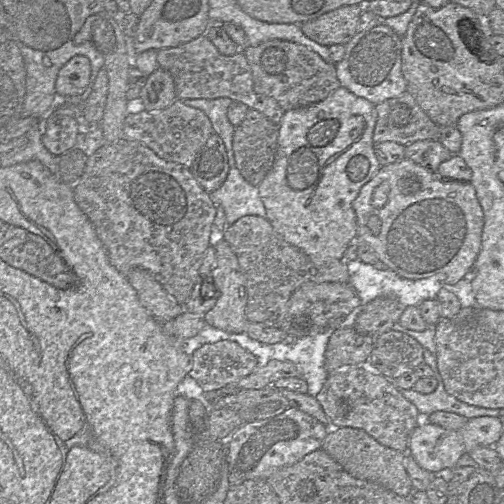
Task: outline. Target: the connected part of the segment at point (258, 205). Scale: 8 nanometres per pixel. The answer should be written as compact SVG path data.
M231 167L224 183L215 191L209 193L215 206L221 206L225 212L226 227L246 215L256 215L266 218L266 209L259 196L257 186L248 183L236 167Z

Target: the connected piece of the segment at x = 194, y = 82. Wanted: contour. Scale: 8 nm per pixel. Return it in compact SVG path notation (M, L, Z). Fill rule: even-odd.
M203 34L175 47L157 50L158 67L167 71L173 78L177 98L216 99L230 98L254 109L279 126L284 114L276 100L254 90L250 67L241 50L233 55L223 55Z

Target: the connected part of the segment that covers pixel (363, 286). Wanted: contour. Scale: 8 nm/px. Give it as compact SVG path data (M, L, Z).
M359 259L346 261L348 273L350 276L349 284L354 288L362 305L366 305L377 297L395 298L404 306L419 306L423 301L437 298L441 288L451 291L451 285L444 285L446 275L443 273L436 274L429 278L411 280L399 276L391 269L379 270L374 265L362 262Z

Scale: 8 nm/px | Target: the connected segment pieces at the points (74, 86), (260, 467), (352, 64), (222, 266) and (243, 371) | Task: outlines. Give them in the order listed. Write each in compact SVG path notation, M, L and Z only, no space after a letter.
M72 57L58 72L56 93L67 98L80 96L89 84L90 74L91 67L87 57Z
M292 407L274 417L244 423L226 441L230 486L246 480L266 480L276 470L295 464L307 454L321 449L329 428Z
M381 22L369 30L357 33L345 46L344 58L336 64L340 86L374 105L407 91L402 73L402 37L392 28Z
M224 239L219 240L214 247L216 259L211 276L219 290L219 297L215 305L203 315L204 321L208 325L228 333L247 332L247 325L250 322L245 315L247 304L245 277L240 269L236 255Z
M234 341L204 344L191 354L189 376L204 392L214 391L238 381L259 367L258 359Z

